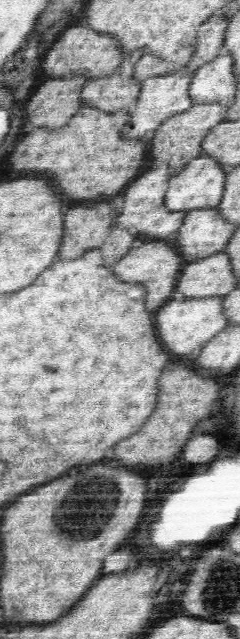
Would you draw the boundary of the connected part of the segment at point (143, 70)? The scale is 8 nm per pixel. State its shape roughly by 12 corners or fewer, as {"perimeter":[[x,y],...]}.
{"perimeter":[[188,45],[168,59],[144,53],[134,79],[162,76],[181,69],[192,58]]}

